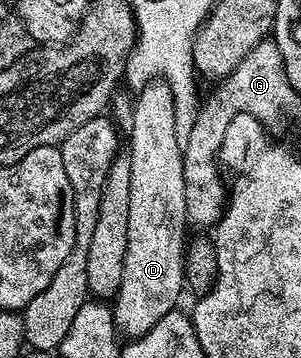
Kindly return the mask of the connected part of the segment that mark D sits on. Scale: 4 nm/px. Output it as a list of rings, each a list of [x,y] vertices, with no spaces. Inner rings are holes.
[[[157,79],[138,89],[136,96],[129,125],[129,242],[125,246],[121,286],[113,298],[116,329],[127,338],[143,336],[165,314],[176,311],[175,303],[185,292],[183,262],[189,231],[183,150],[175,125],[173,94],[164,80]]]

